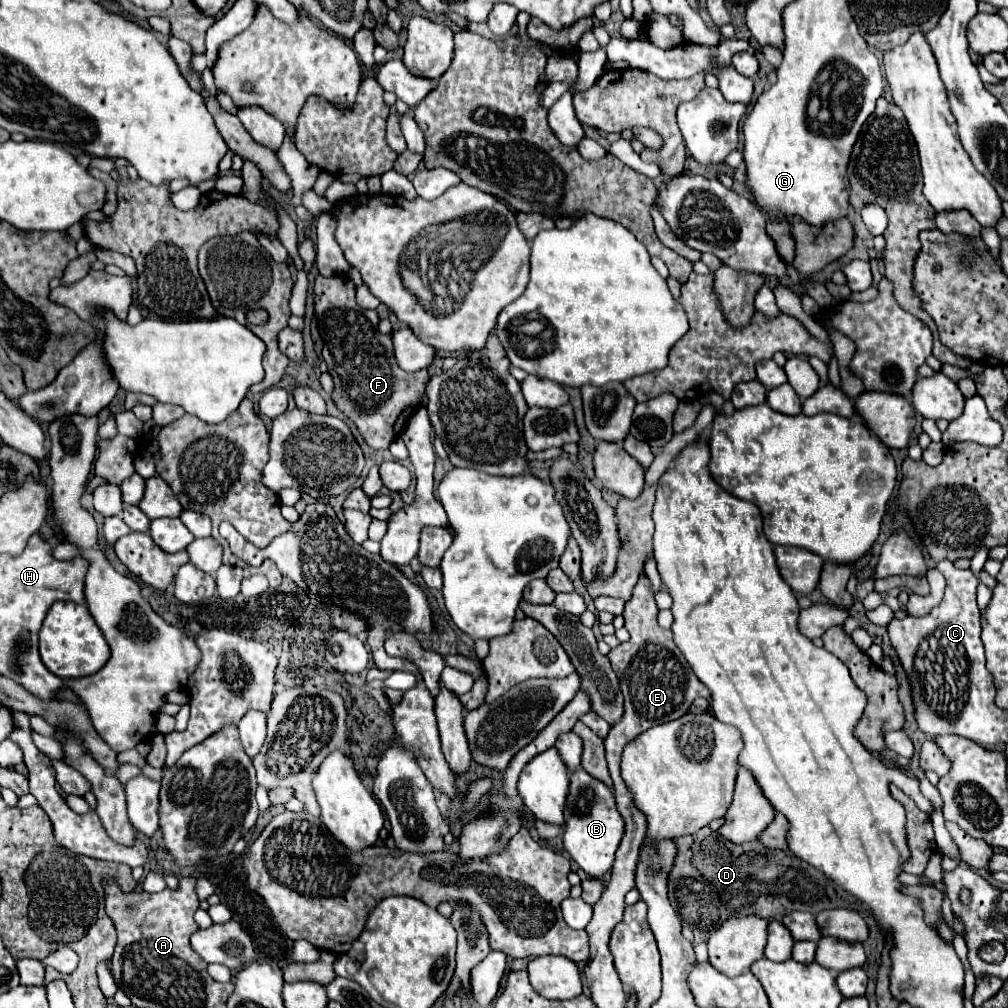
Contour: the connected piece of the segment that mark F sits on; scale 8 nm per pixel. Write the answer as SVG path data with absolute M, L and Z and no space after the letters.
M317 275L313 291L317 327L323 339L323 359L335 381L333 401L359 427L373 449L387 449L419 407L419 397L425 391L429 375L427 371L403 371L395 363L391 337L379 335L377 311L357 305L355 285L347 275Z

